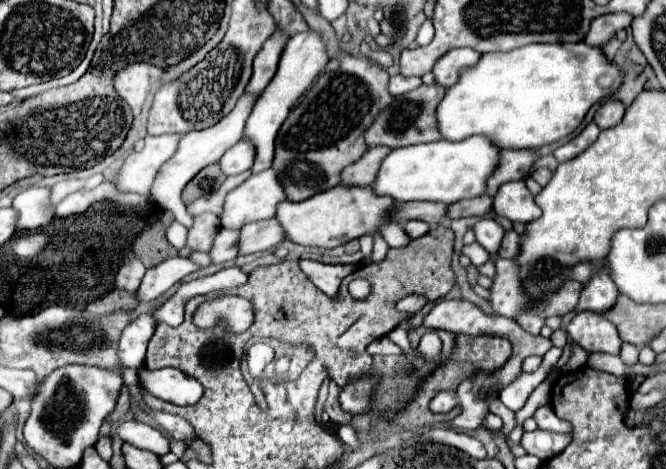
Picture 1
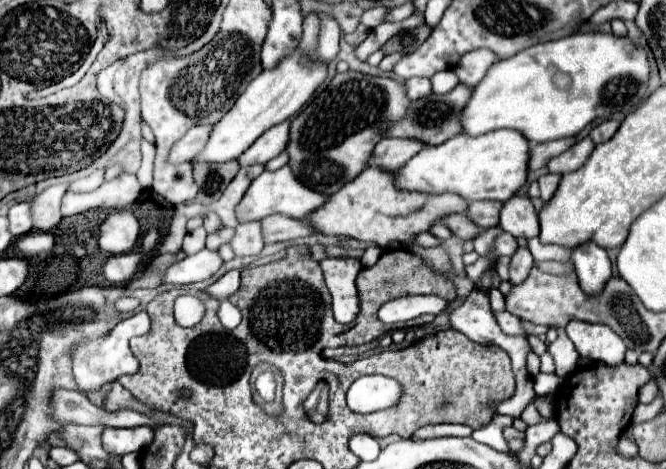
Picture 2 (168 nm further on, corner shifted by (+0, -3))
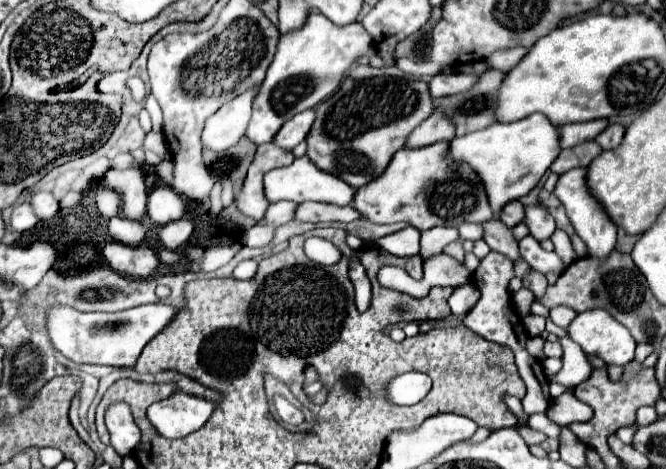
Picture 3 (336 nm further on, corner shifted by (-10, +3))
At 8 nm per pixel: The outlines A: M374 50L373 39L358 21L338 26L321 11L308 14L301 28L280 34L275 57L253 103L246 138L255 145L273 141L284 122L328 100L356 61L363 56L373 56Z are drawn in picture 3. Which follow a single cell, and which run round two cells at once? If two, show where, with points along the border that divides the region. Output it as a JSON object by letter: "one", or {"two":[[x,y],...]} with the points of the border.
{"A":"one"}

